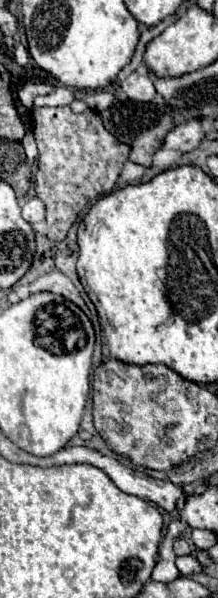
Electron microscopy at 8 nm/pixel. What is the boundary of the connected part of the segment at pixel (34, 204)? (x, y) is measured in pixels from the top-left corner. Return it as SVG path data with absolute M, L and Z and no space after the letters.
M38 198L28 200L28 202L22 206L22 218L24 218L28 224L38 226L40 222L44 222L44 204L42 204Z

